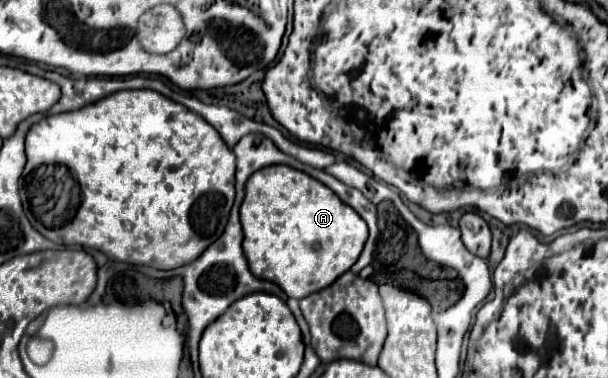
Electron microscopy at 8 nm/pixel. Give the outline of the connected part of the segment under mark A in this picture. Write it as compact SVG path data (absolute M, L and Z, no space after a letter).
M270 165L248 179L246 197L240 207L240 221L244 229L244 255L246 259L250 255L250 271L260 279L280 285L282 291L294 299L308 297L310 293L332 285L356 263L368 239L366 223L354 213L354 209L344 201L338 201L338 195L318 179L288 165Z

